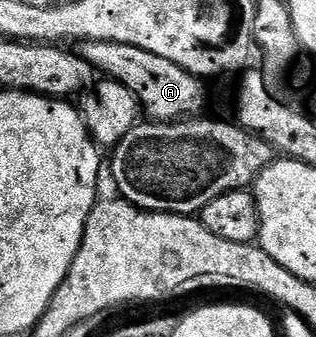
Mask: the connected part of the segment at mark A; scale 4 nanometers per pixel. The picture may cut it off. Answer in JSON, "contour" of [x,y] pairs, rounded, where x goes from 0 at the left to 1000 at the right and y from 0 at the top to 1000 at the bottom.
{"contour":[[[282,116],[247,131],[244,157],[282,181],[282,193],[316,226],[370,237],[396,252],[396,264],[408,264],[408,276],[430,282],[468,356],[547,365],[617,347],[655,306],[655,270],[642,261],[646,237],[633,226],[573,205],[573,193],[525,169],[472,157],[472,145],[434,145],[434,134],[383,134],[370,122]]]}

